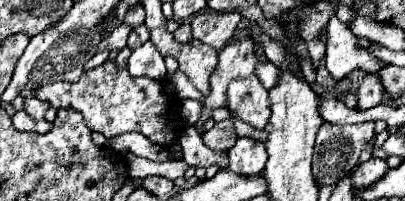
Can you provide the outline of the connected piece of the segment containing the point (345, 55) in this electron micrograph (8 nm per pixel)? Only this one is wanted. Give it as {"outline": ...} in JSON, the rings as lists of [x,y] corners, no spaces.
{"outline":[[[336,16],[328,24],[328,46],[326,46],[326,68],[330,76],[340,82],[346,78],[352,70],[364,70],[364,72],[378,72],[382,68],[382,62],[374,58],[368,50],[362,50],[356,46],[356,36],[352,30],[340,22]]]}

